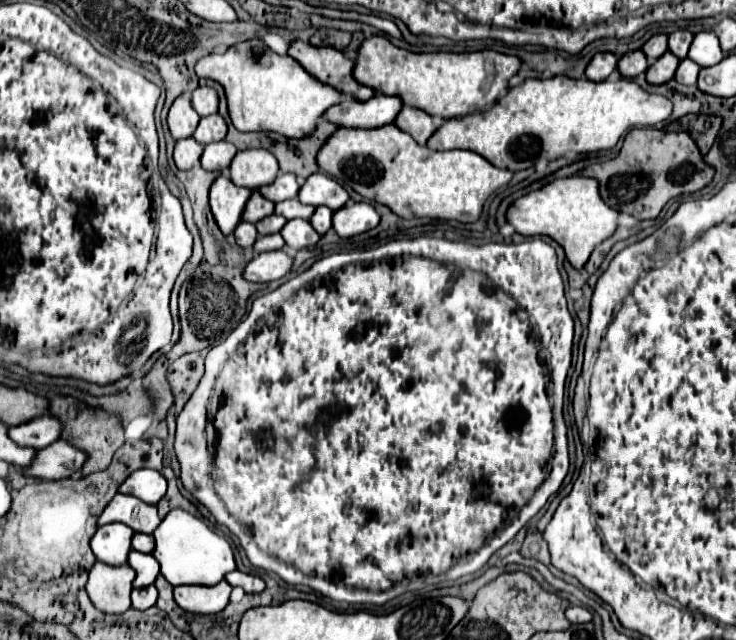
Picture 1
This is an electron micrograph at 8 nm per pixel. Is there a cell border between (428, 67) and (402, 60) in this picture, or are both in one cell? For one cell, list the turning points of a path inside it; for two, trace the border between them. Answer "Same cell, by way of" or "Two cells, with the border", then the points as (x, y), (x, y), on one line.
Same cell, by way of (414, 68)

